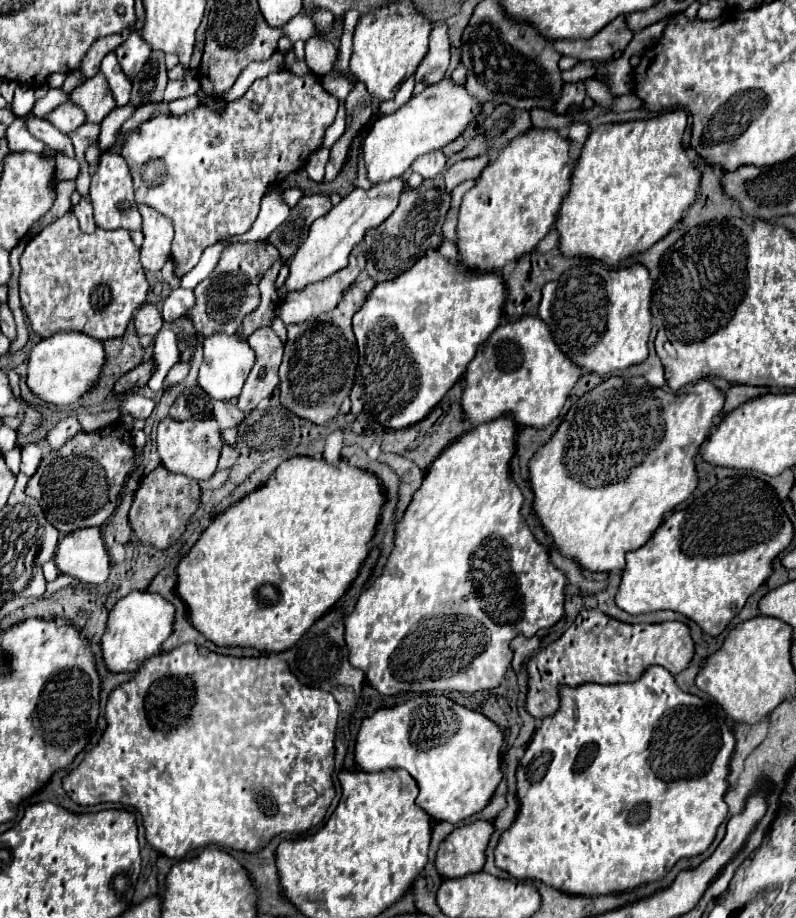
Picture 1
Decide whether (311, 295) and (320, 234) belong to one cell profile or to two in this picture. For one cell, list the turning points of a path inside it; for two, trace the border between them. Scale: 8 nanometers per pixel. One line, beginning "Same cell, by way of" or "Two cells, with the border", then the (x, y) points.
Two cells, with the border (286, 294), (299, 292), (308, 284), (324, 280), (324, 278), (332, 276), (338, 270), (345, 268), (348, 265), (351, 251), (363, 241)

